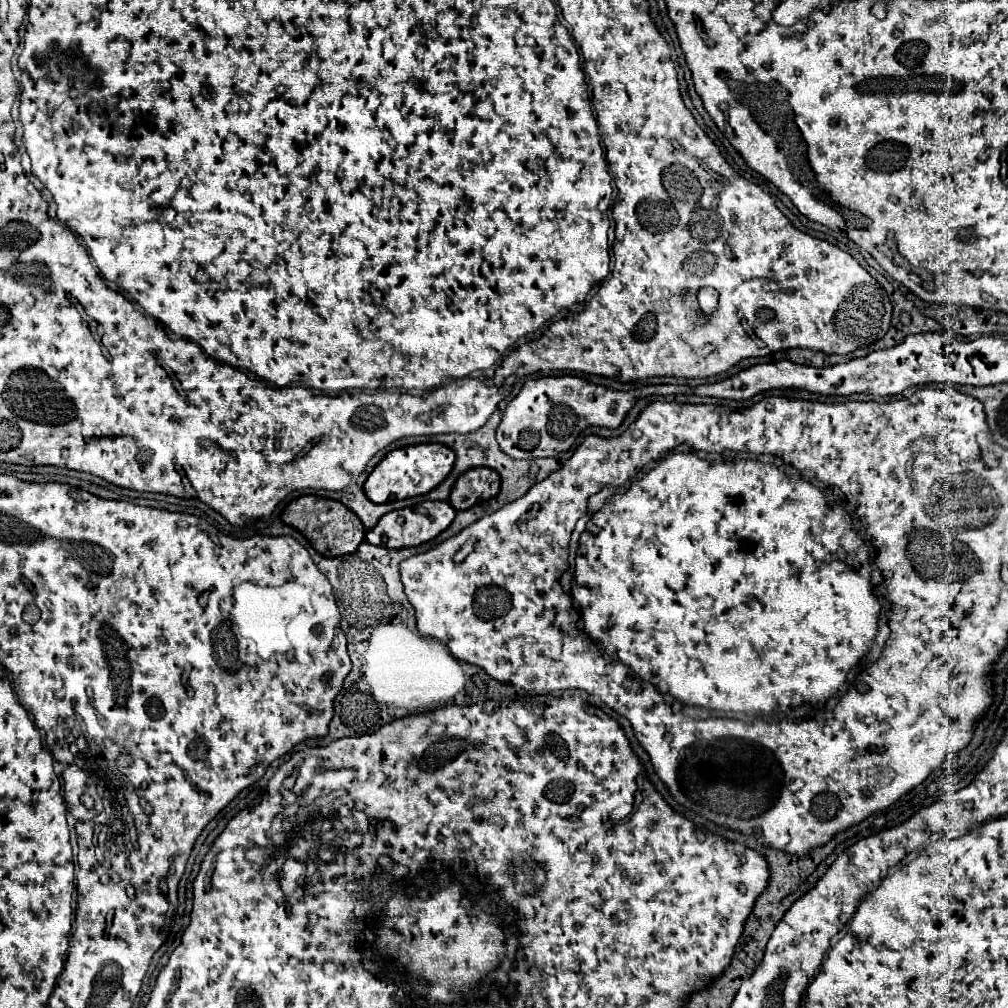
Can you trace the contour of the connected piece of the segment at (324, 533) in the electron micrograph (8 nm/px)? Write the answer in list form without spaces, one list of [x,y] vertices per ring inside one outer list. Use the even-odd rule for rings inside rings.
[[[301,496],[287,504],[287,508],[281,514],[281,520],[287,526],[297,528],[319,554],[331,556],[331,558],[353,554],[357,546],[365,540],[365,528],[361,520],[337,500],[327,500],[319,496]]]

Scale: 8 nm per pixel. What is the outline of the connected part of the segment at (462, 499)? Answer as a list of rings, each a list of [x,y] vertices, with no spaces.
[[[471,468],[463,472],[449,496],[449,504],[455,510],[469,510],[477,500],[489,500],[499,492],[501,478],[491,468]]]

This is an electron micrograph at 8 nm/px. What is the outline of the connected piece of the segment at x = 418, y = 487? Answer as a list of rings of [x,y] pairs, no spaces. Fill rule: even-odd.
[[[417,444],[417,446],[397,448],[397,450],[391,450],[375,466],[367,482],[363,484],[363,490],[365,490],[365,496],[375,504],[383,504],[389,500],[405,500],[405,498],[427,494],[429,490],[437,488],[451,468],[453,468],[453,450],[449,450],[447,446]]]

